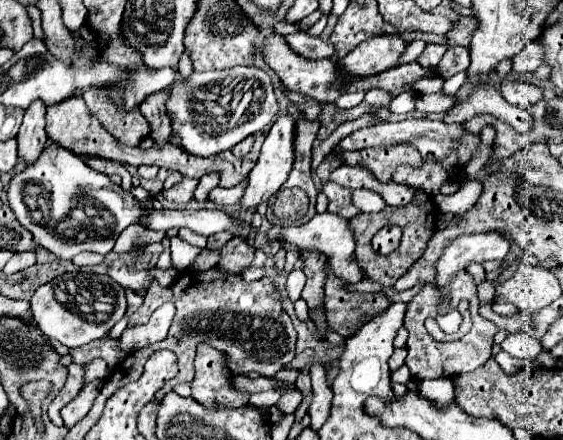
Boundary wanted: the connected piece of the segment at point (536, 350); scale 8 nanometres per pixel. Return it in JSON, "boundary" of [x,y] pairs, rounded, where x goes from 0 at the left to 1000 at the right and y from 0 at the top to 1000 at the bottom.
{"boundary":[[[911,757],[911,761],[901,761],[890,780],[890,793],[897,802],[904,802],[908,811],[918,811],[918,816],[929,816],[936,825],[947,825],[950,811],[961,802],[961,780],[943,766],[940,757]]]}

